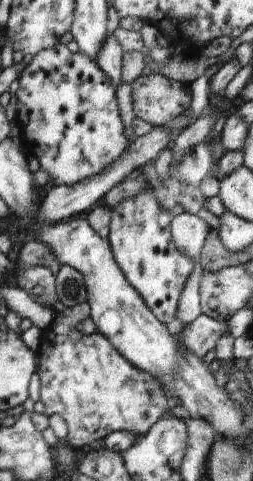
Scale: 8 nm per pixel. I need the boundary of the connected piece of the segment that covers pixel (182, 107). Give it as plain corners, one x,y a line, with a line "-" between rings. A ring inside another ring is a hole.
160,74
139,75
132,82
135,117
153,127
165,127
180,115
190,112
191,88

